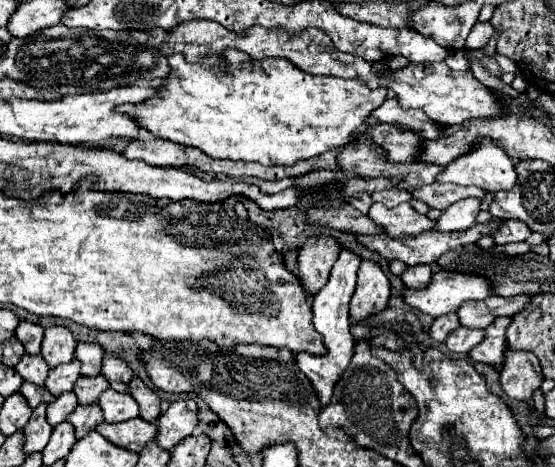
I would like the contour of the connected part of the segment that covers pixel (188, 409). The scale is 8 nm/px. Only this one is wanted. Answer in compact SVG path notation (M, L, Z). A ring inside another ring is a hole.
M192 400L172 402L168 410L162 412L160 418L156 420L158 436L154 442L164 450L172 450L180 440L192 434L196 424L198 416L196 416L196 404Z

